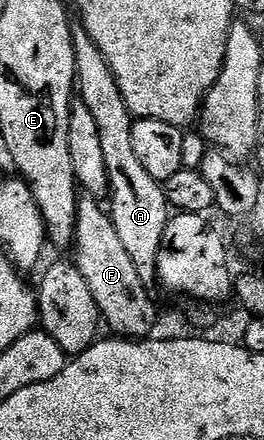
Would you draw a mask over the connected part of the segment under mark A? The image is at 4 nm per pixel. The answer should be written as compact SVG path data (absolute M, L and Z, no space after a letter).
M72 27L72 46L78 71L76 92L84 106L88 106L88 111L92 113L96 126L100 129L104 162L108 165L108 211L116 226L116 234L120 234L120 243L132 257L136 274L140 274L140 278L150 286L155 283L158 274L160 242L164 238L164 230L172 215L172 209L166 200L166 190L136 159L136 154L132 150L134 120L124 102L124 94L120 94L120 86L116 86L116 74L112 74L104 54L100 54L100 48L96 46L96 42L92 42L86 28Z

